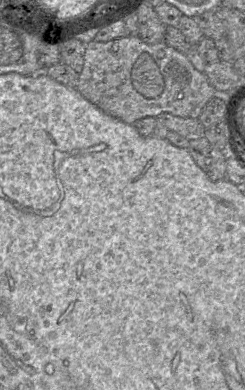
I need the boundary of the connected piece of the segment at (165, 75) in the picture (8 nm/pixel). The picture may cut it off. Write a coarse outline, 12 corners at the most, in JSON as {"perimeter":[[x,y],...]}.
{"perimeter":[[87,43],[76,89],[128,124],[218,94],[185,53]]}

